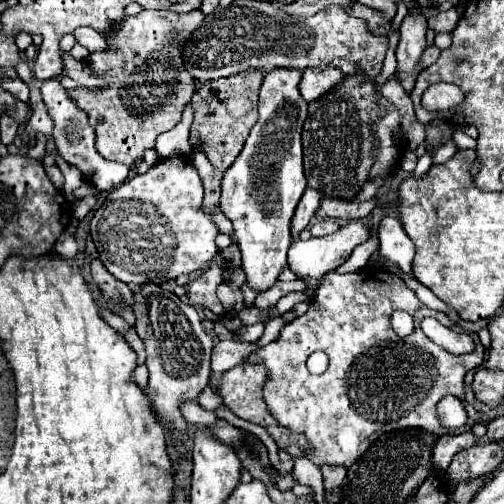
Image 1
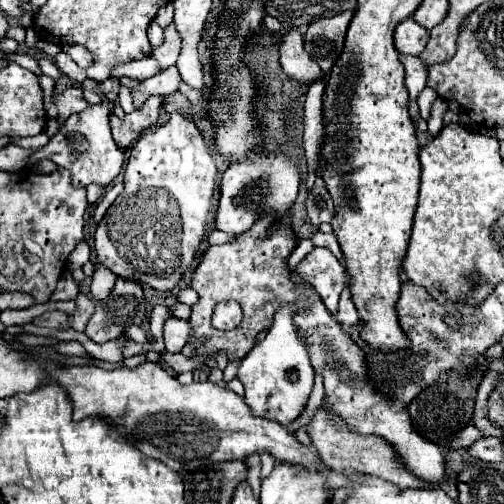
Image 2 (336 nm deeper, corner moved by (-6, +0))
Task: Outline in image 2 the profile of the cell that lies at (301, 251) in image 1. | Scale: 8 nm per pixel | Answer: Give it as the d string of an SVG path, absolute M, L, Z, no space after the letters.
M283 304L275 312L273 326L269 328L265 340L253 346L253 350L243 358L237 372L239 380L245 386L245 402L251 406L251 412L255 416L273 418L285 426L301 414L313 390L313 374L315 372L309 362L309 346L301 336L299 326L295 326L295 312L291 304Z

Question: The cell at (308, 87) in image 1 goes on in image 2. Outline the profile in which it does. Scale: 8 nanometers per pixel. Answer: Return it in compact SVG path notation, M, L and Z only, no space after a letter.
M291 28L283 36L281 44L281 68L283 72L299 82L299 84L311 84L317 80L323 80L323 70L315 64L315 60L305 52L303 46L303 36L299 34L297 28Z

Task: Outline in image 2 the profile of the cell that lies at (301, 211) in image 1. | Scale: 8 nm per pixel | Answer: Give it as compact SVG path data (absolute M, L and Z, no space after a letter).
M315 246L293 270L293 282L303 280L309 282L315 292L325 302L331 314L337 312L339 294L347 284L347 270L339 264L339 260L321 246Z

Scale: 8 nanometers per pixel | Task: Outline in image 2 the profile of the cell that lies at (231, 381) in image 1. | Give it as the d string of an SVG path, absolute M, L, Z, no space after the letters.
M319 406L315 410L315 414L311 416L309 424L307 424L307 434L319 454L319 458L325 462L325 466L331 466L333 470L343 470L343 472L361 472L361 474L371 474L371 476L379 476L383 480L393 482L395 486L403 488L427 488L419 478L411 478L411 474L407 474L407 470L403 468L403 464L397 460L393 448L379 436L363 436L353 432L351 428L343 426L343 422L339 422L339 418L327 410L325 406Z

